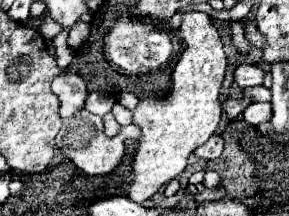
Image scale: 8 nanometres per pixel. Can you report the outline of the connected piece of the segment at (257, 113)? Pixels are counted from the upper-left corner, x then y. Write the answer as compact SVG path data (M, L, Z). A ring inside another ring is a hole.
M252 103L250 107L246 107L242 117L250 125L260 125L264 121L270 121L272 119L272 105L270 103Z

